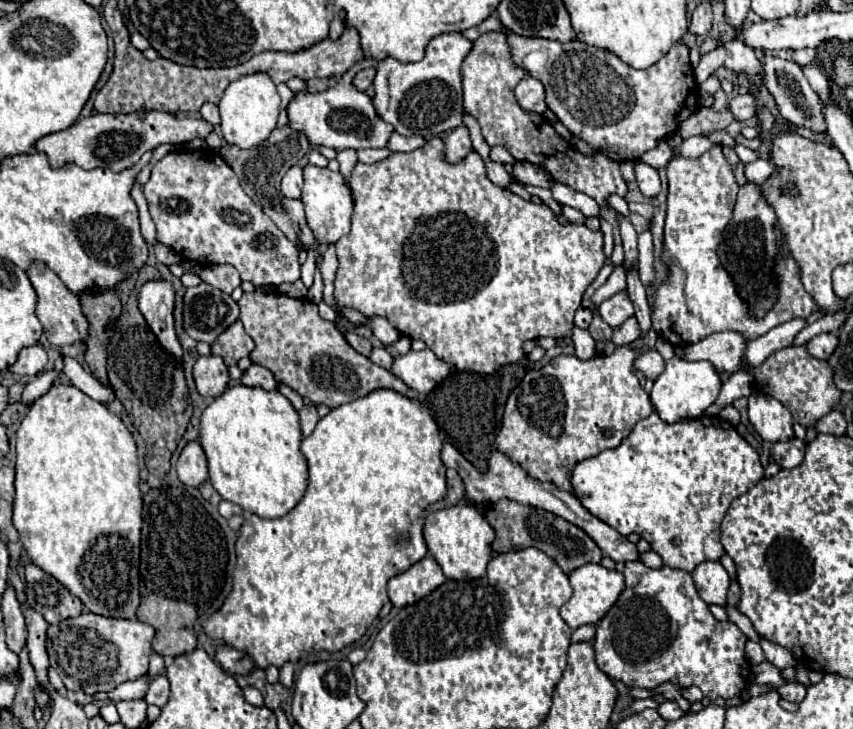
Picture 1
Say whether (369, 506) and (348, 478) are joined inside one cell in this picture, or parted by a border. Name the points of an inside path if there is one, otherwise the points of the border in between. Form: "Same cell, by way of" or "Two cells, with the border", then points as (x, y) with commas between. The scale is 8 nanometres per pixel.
Same cell, by way of (355, 493)

